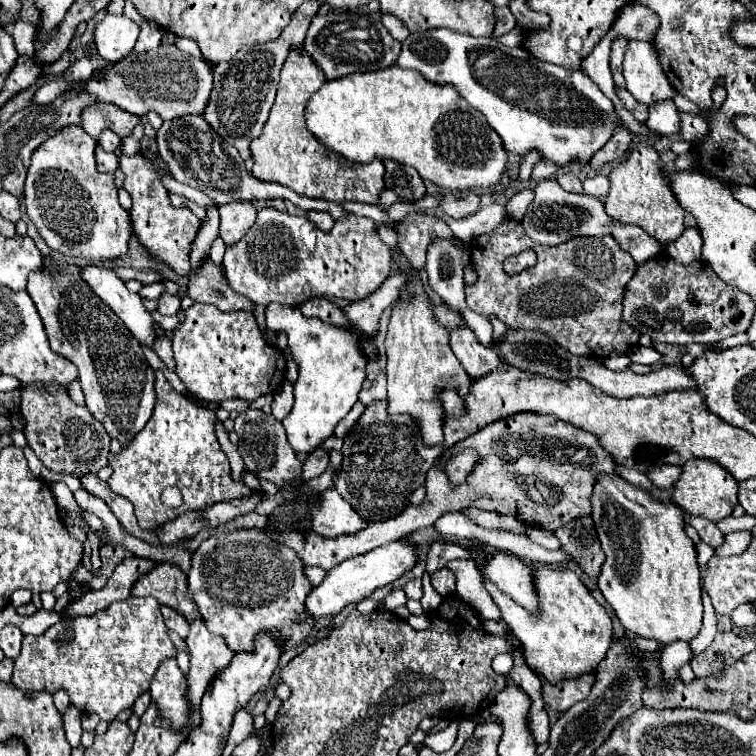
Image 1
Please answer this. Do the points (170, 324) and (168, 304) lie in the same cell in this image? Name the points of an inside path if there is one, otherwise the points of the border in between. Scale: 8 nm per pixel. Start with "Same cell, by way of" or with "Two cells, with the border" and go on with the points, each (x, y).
Two cells, with the border (157, 310), (160, 314), (166, 316), (177, 314)

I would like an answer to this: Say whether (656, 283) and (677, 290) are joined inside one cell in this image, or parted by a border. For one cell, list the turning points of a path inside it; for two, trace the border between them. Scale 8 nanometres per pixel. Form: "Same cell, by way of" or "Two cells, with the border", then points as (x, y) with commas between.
Same cell, by way of (666, 284)

